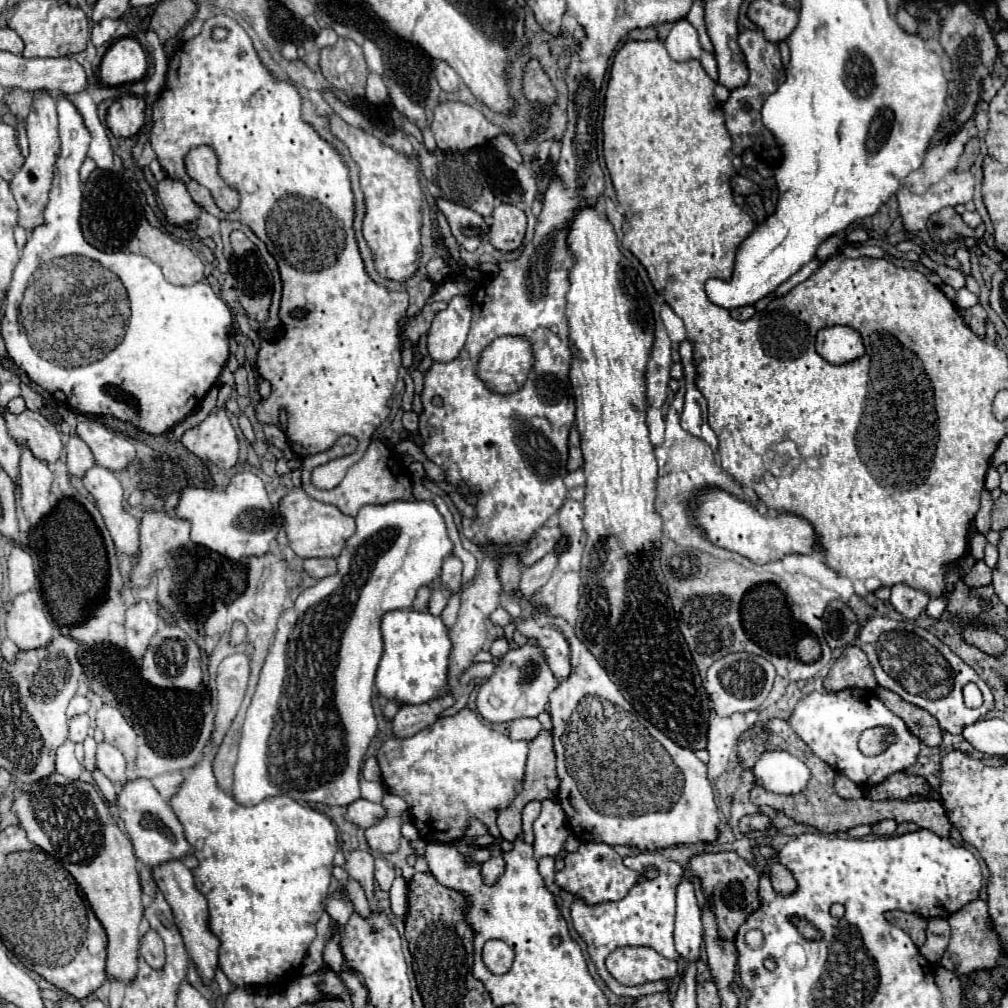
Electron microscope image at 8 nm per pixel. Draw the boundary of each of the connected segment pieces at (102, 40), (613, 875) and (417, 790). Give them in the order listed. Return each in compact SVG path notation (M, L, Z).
M105 18L101 22L97 22L91 30L91 42L95 46L103 46L103 44L109 44L113 40L113 34L119 26L119 20L111 20L111 18Z
M585 842L575 852L565 856L563 870L555 870L555 886L559 890L571 892L585 900L585 904L593 906L599 902L613 902L627 896L627 892L637 882L637 872L623 864L623 858L611 854L611 846L603 842Z
M463 708L455 716L439 718L429 728L411 738L387 740L377 754L381 778L385 788L399 798L405 798L413 824L425 842L453 844L461 840L469 828L469 820L477 818L495 838L489 846L491 858L481 864L481 876L487 886L495 886L505 872L501 850L501 832L497 830L497 814L507 808L523 782L525 740L511 740L509 736L485 726L477 714Z

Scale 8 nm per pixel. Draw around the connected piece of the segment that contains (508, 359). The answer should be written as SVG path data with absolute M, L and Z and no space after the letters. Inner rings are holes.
M501 336L481 352L477 374L491 392L511 394L521 390L533 362L533 344L529 338Z

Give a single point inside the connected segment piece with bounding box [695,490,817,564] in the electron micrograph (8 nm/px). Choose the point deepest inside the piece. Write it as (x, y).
(735, 525)

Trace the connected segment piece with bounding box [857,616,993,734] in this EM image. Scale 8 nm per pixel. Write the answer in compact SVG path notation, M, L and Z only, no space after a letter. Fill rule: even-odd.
M869 616L859 632L857 642L873 666L877 684L897 692L905 702L911 702L931 712L937 718L941 730L961 734L965 726L977 722L981 716L993 710L993 694L989 686L979 678L979 674L969 664L961 662L961 658L957 658L957 654L953 654L949 646L945 646L931 632L907 620L901 622L885 616ZM967 682L975 682L979 686L979 690L983 692L983 706L979 708L965 706L963 686Z

